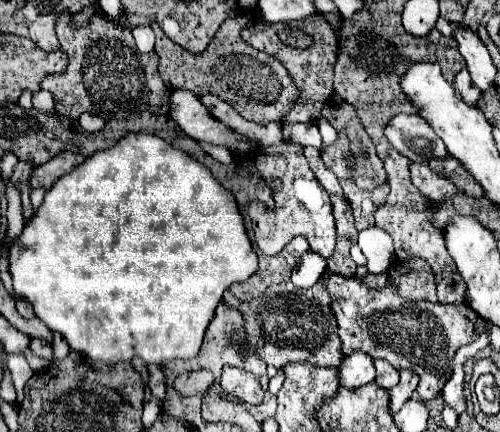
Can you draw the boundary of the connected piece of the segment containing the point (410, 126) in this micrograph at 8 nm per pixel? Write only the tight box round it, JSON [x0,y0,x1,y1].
[386,114,448,162]

